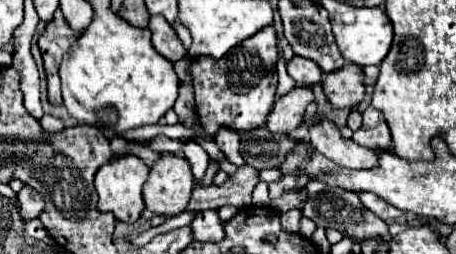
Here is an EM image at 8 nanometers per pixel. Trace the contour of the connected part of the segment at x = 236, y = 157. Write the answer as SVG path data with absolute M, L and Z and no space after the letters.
M222 128L222 130L216 134L214 142L218 144L220 152L226 156L228 162L232 162L232 164L238 166L238 168L246 164L244 158L242 158L242 154L240 154L240 134L238 134L238 132L232 132L230 128Z

